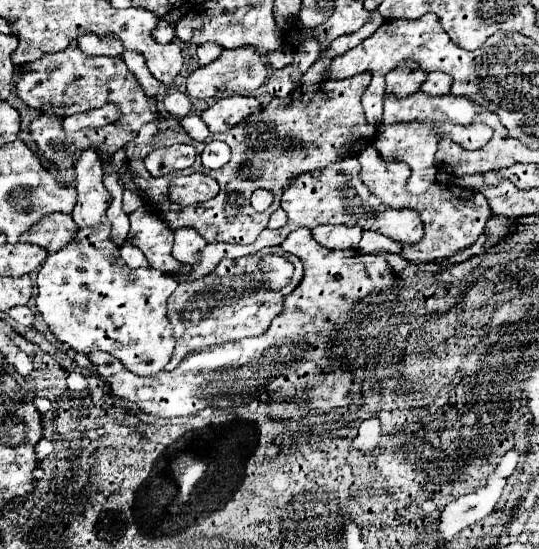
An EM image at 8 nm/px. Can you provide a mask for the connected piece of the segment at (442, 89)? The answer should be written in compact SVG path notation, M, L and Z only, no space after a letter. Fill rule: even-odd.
M429 74L427 80L421 84L421 92L431 96L443 96L449 94L449 86L451 86L449 74Z

